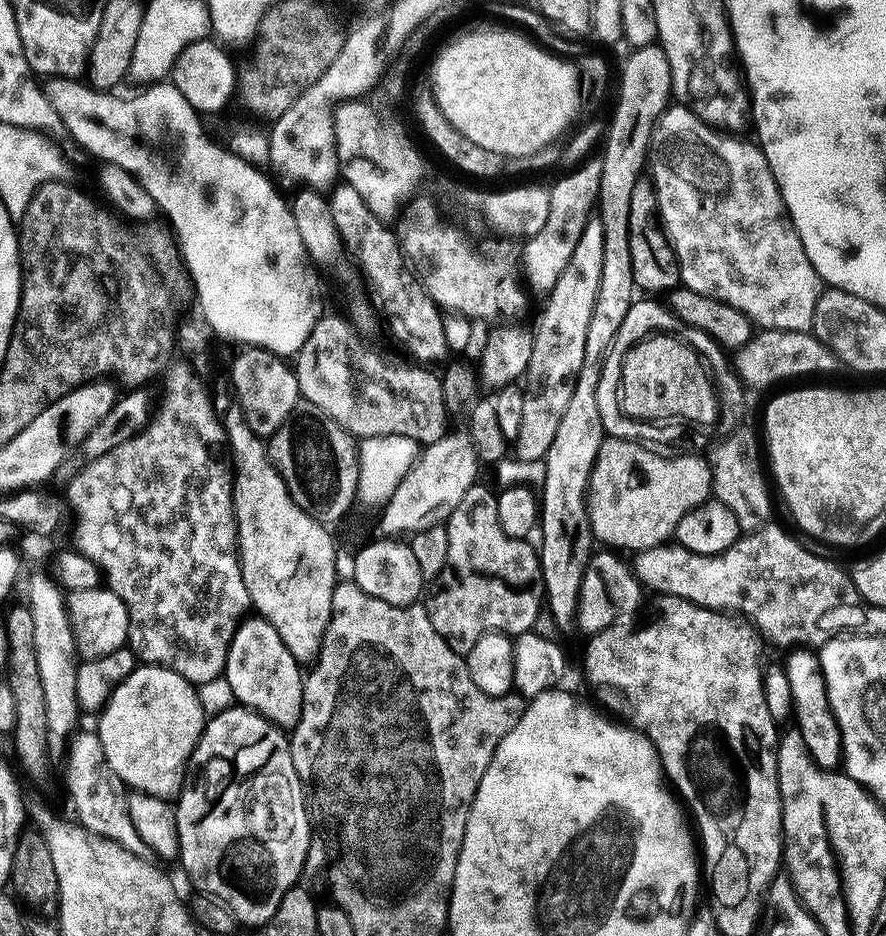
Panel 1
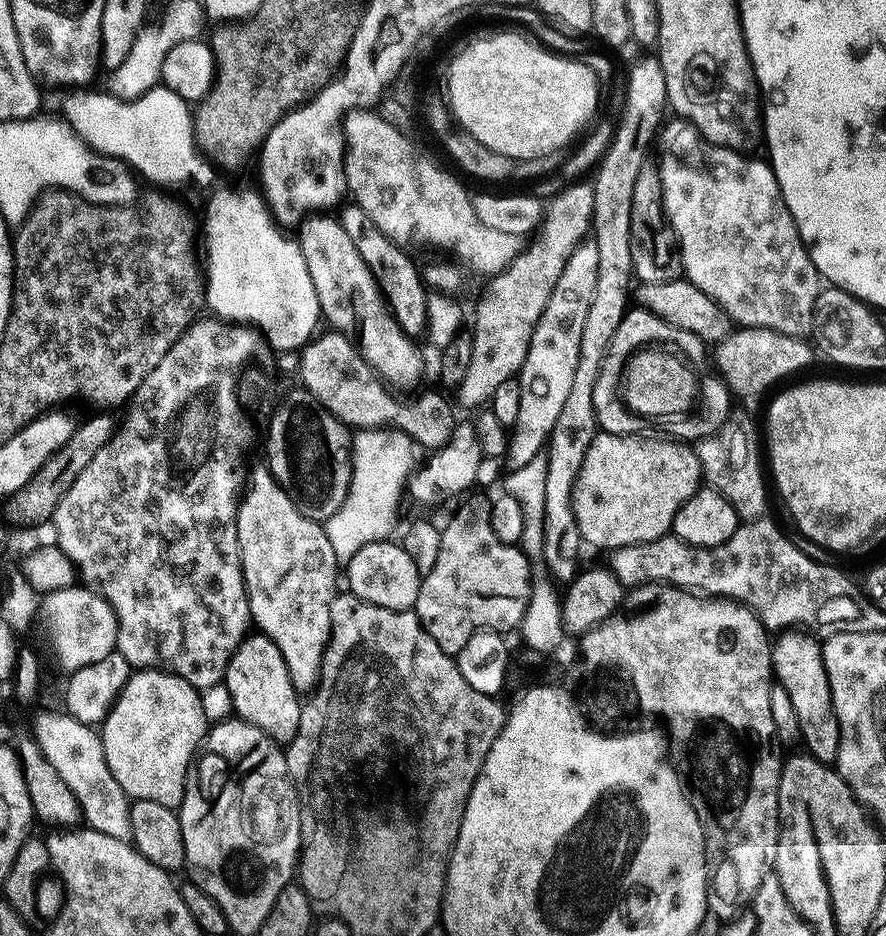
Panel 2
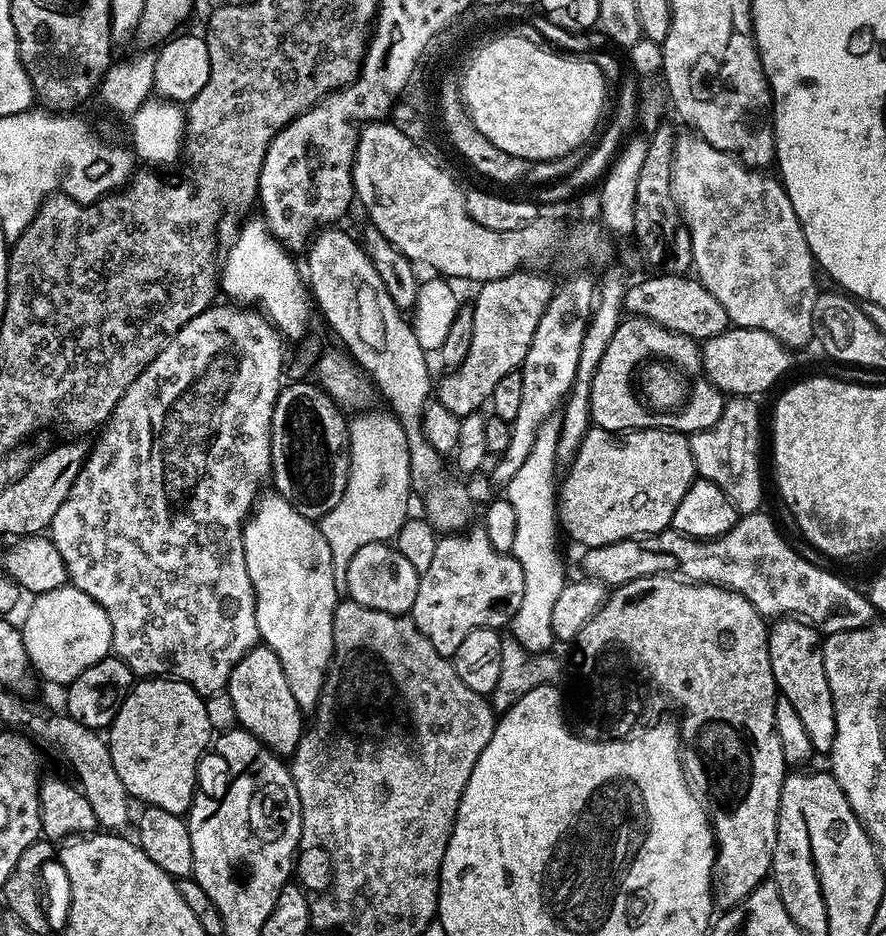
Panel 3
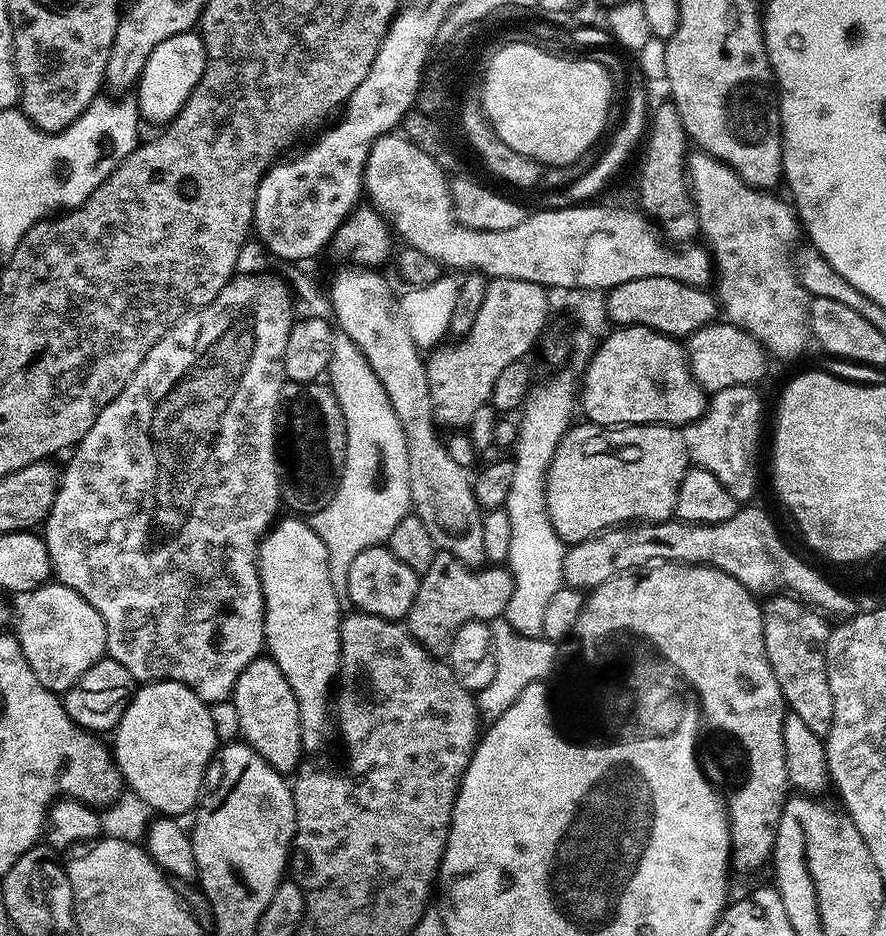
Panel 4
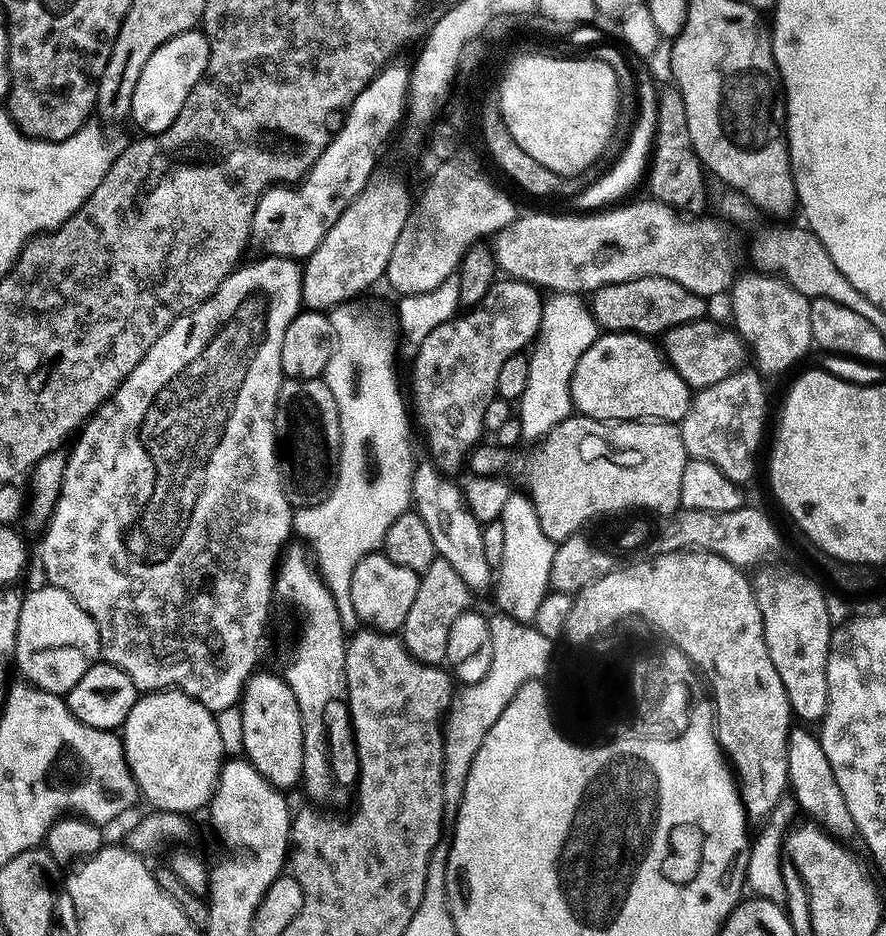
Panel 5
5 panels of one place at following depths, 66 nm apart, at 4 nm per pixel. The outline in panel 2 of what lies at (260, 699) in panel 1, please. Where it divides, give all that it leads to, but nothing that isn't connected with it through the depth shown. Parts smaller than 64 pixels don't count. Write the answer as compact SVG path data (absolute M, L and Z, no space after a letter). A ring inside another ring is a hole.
M245 635L234 650L222 682L230 690L232 706L239 719L249 720L274 737L277 744L287 746L296 737L302 700L294 686L282 650L270 637L252 635Z

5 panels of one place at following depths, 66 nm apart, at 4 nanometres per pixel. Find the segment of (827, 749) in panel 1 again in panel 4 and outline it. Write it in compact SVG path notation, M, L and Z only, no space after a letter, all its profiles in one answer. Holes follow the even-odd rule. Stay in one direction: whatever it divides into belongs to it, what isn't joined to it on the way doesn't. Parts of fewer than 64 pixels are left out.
M776 594L769 600L772 601L762 608L766 658L774 670L774 678L778 678L787 711L798 714L814 734L827 737L834 722L834 694L830 694L830 678L826 674L829 621L791 594Z

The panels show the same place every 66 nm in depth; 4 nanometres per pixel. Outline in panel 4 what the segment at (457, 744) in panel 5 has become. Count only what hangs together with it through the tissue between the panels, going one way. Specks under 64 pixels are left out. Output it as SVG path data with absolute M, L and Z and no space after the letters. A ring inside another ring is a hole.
M504 618L491 621L490 627L492 645L496 651L496 669L490 686L486 686L478 694L480 715L488 722L506 714L506 710L510 710L510 706L514 706L518 694L522 694L522 690L526 690L526 686L530 686L531 682L536 681L536 676L544 675L544 672L547 672L548 665L553 663L557 650L557 645L551 640L545 640L539 636L526 637L516 632Z

